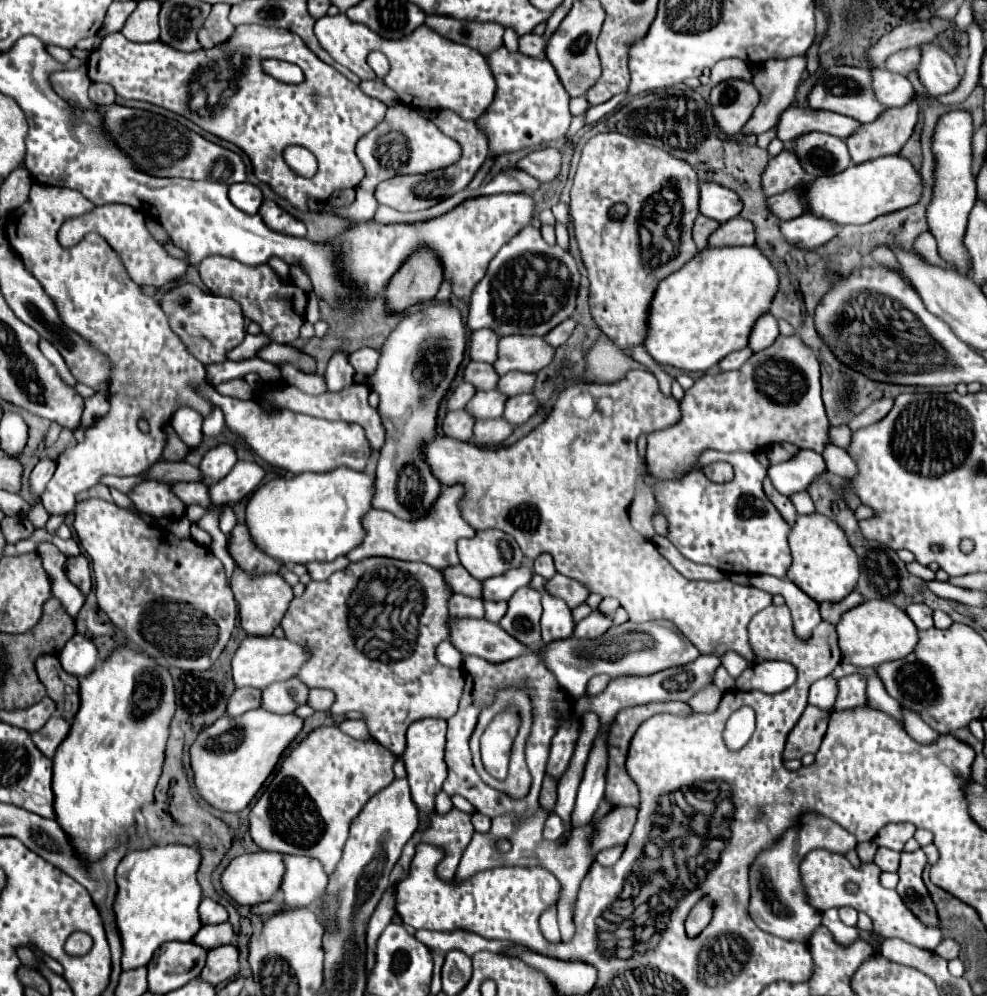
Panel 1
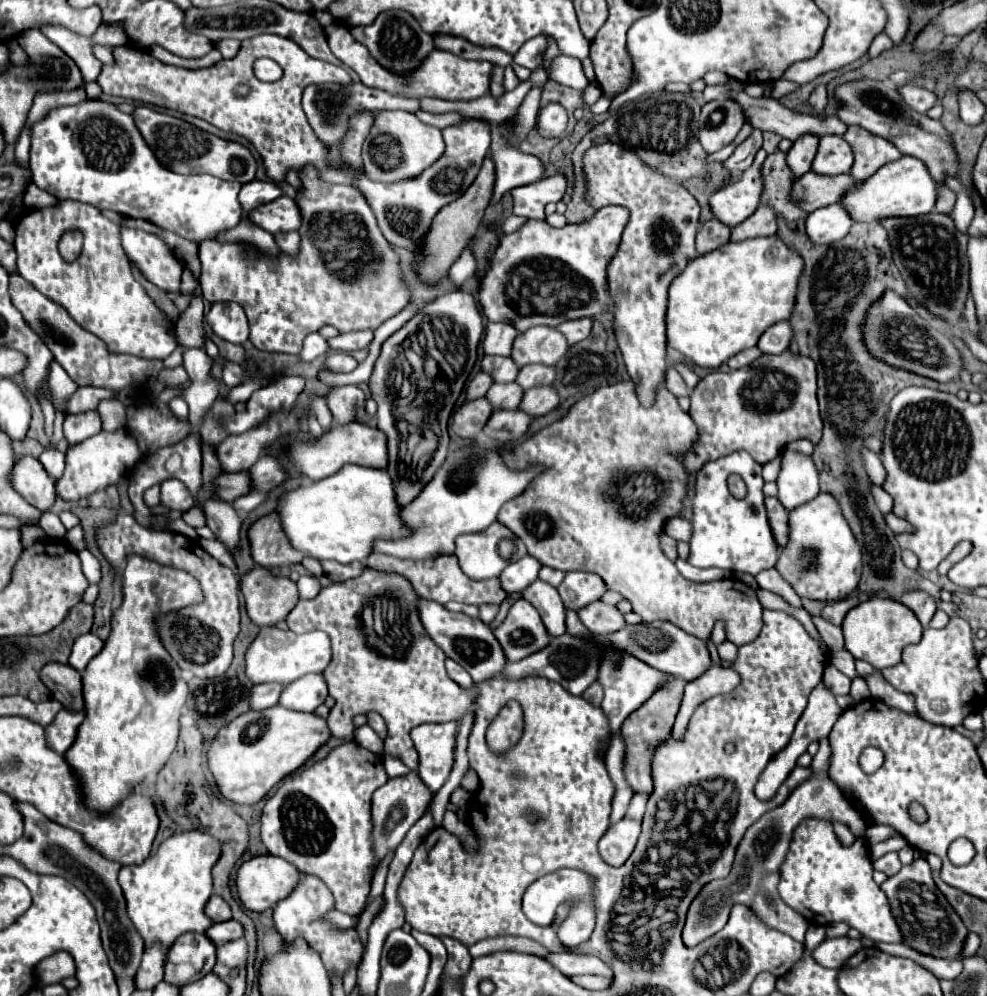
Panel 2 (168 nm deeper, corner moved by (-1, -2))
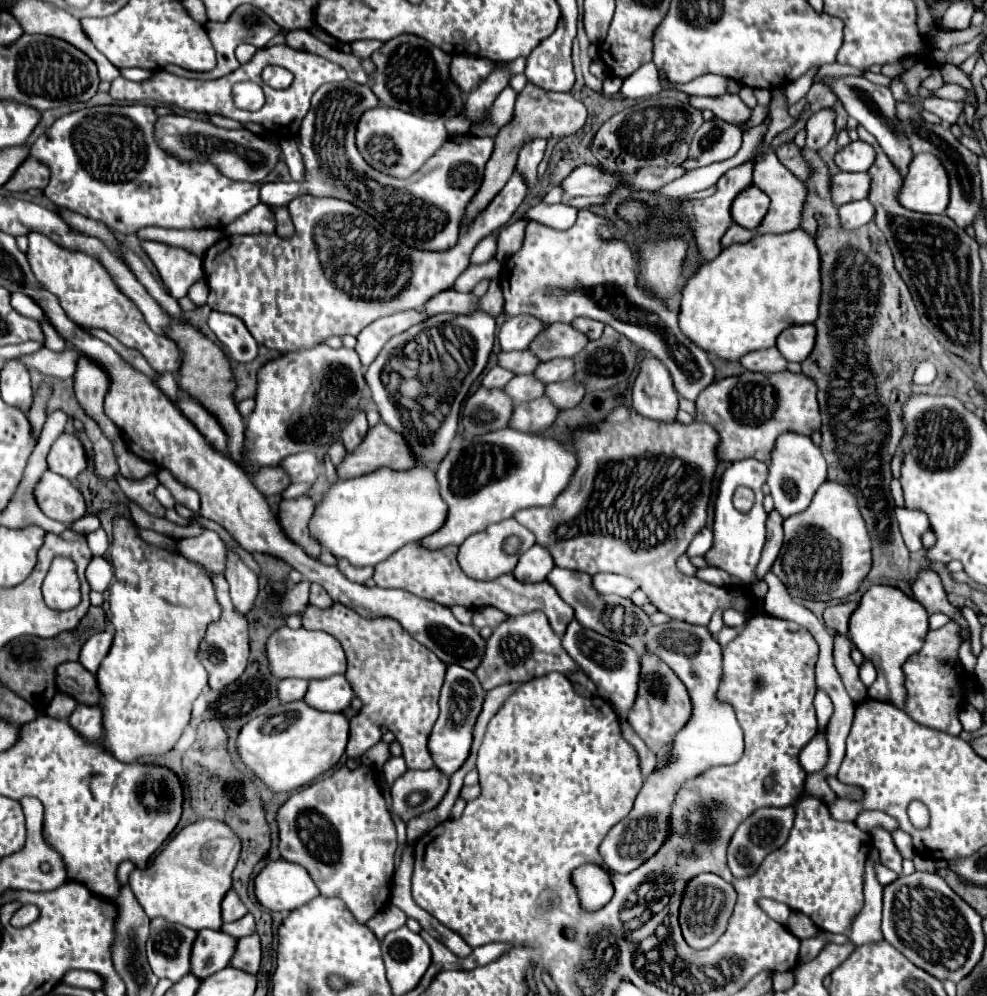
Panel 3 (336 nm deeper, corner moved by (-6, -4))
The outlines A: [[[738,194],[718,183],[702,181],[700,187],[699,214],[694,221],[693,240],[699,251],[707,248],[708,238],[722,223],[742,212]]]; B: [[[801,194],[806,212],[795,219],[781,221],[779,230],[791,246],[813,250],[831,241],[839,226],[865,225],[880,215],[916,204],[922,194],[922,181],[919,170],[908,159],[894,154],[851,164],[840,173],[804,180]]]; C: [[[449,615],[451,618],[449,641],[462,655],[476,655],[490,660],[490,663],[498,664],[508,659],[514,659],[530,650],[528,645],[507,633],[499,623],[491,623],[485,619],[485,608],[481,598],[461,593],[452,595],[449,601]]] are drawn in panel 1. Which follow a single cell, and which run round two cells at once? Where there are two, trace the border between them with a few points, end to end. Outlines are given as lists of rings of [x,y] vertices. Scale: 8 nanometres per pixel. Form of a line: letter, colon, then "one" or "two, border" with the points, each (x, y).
A: two, border (699, 214), (701, 213), (721, 223)
B: two, border (806, 212), (827, 218), (838, 226)
C: two, border (484, 618), (469, 617), (451, 620)

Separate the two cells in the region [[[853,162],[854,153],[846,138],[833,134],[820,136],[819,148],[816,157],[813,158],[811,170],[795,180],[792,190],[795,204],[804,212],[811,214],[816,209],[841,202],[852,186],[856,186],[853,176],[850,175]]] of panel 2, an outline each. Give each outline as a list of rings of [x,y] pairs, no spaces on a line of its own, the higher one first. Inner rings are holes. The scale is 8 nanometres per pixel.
[[[833,134],[822,135],[811,170],[822,175],[840,175],[850,173],[853,162],[854,153],[846,138]]]
[[[813,170],[796,178],[792,198],[804,212],[811,214],[826,205],[841,202],[852,186],[856,186],[850,173],[822,175]]]

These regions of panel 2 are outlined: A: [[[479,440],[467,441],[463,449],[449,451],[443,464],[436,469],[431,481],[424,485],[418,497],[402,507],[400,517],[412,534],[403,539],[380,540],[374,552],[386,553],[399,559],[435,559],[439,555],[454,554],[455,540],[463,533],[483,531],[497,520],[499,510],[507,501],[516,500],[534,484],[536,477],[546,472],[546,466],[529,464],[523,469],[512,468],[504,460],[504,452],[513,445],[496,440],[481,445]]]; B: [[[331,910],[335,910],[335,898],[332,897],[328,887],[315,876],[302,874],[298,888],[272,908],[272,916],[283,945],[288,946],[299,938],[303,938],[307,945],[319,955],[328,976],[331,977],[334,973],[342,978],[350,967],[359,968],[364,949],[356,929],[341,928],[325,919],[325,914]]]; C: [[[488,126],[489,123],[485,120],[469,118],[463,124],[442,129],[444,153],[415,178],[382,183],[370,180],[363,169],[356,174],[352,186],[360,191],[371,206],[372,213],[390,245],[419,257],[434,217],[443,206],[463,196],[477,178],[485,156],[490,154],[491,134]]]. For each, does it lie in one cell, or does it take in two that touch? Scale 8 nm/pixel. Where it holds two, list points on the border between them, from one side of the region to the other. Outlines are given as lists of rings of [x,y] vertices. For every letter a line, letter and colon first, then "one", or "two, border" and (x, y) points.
A: one
B: one
C: one

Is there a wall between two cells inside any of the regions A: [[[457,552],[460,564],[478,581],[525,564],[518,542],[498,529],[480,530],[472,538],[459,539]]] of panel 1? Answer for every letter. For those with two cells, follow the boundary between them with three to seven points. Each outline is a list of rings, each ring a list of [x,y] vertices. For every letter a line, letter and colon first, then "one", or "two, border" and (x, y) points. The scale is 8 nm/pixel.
A: one

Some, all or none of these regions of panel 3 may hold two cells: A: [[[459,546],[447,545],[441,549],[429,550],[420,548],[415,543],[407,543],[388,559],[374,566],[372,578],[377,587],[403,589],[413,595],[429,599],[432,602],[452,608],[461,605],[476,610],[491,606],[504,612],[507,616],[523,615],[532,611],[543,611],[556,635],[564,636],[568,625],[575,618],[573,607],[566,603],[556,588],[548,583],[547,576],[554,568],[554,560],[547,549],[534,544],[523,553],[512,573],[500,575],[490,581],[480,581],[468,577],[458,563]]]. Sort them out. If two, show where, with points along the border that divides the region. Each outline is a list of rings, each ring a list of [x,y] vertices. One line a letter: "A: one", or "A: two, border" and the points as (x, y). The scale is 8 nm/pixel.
A: two, border (511, 573), (520, 581), (537, 582), (539, 580), (546, 580)

